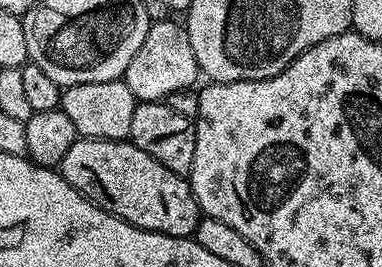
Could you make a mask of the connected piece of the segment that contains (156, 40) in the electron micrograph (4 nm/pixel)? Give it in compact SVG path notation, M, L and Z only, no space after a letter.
M174 18L152 22L149 33L145 33L145 41L141 41L141 49L133 53L133 61L129 61L129 69L125 69L122 80L129 85L136 100L145 103L163 101L173 93L196 86L195 78L201 75L197 57L193 57L186 26L175 22Z

